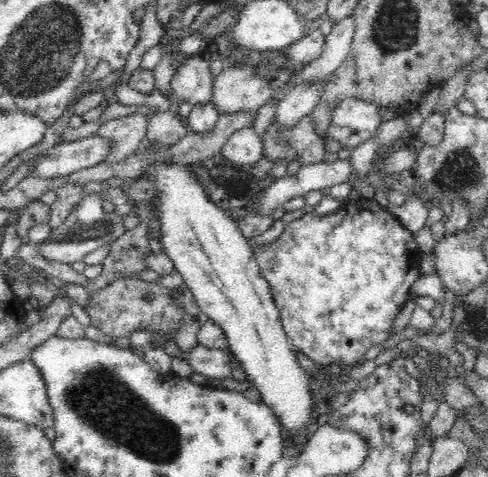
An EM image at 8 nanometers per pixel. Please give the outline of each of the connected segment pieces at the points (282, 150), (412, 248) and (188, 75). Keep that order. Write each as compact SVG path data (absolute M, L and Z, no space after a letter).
M311 116L300 118L292 128L273 120L264 132L263 156L272 164L278 160L284 160L282 164L298 160L301 167L329 162L331 155L326 150L325 139L316 135Z
M356 196L354 200L346 205L327 215L318 215L316 212L308 210L301 218L290 221L284 226L284 230L276 242L264 244L263 246L253 245L254 256L264 278L270 283L272 295L280 316L282 317L283 327L290 339L291 346L295 350L300 350L313 360L314 363L323 365L333 364L334 362L340 366L355 366L363 361L365 352L374 346L382 345L392 333L394 320L400 310L407 301L408 293L411 291L411 286L420 278L420 262L422 262L422 251L418 247L416 238L395 216L388 213L388 210L378 204L374 199L366 199Z
M207 55L197 58L183 56L181 66L171 81L171 90L180 104L187 102L196 106L212 103L216 78Z

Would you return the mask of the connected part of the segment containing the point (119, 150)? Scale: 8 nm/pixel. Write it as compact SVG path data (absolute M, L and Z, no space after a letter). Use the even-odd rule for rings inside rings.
M128 114L106 122L98 132L98 136L114 142L114 152L106 161L119 161L130 156L142 147L147 138L150 116L148 114Z

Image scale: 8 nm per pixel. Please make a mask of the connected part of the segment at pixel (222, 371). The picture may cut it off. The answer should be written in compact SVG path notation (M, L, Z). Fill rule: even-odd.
M203 345L196 346L192 352L186 352L186 361L190 361L196 372L213 379L232 378L236 368L234 353L227 350L214 350Z

